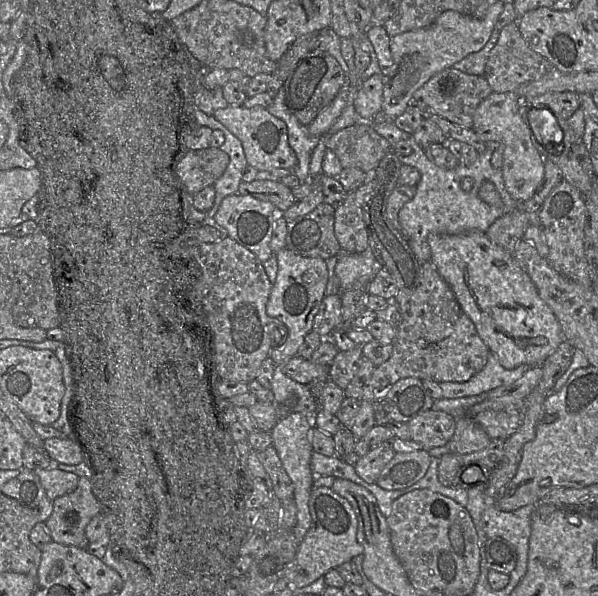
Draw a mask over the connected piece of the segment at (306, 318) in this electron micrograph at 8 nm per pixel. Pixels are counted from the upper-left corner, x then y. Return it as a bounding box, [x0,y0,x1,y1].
[266,248,328,364]

